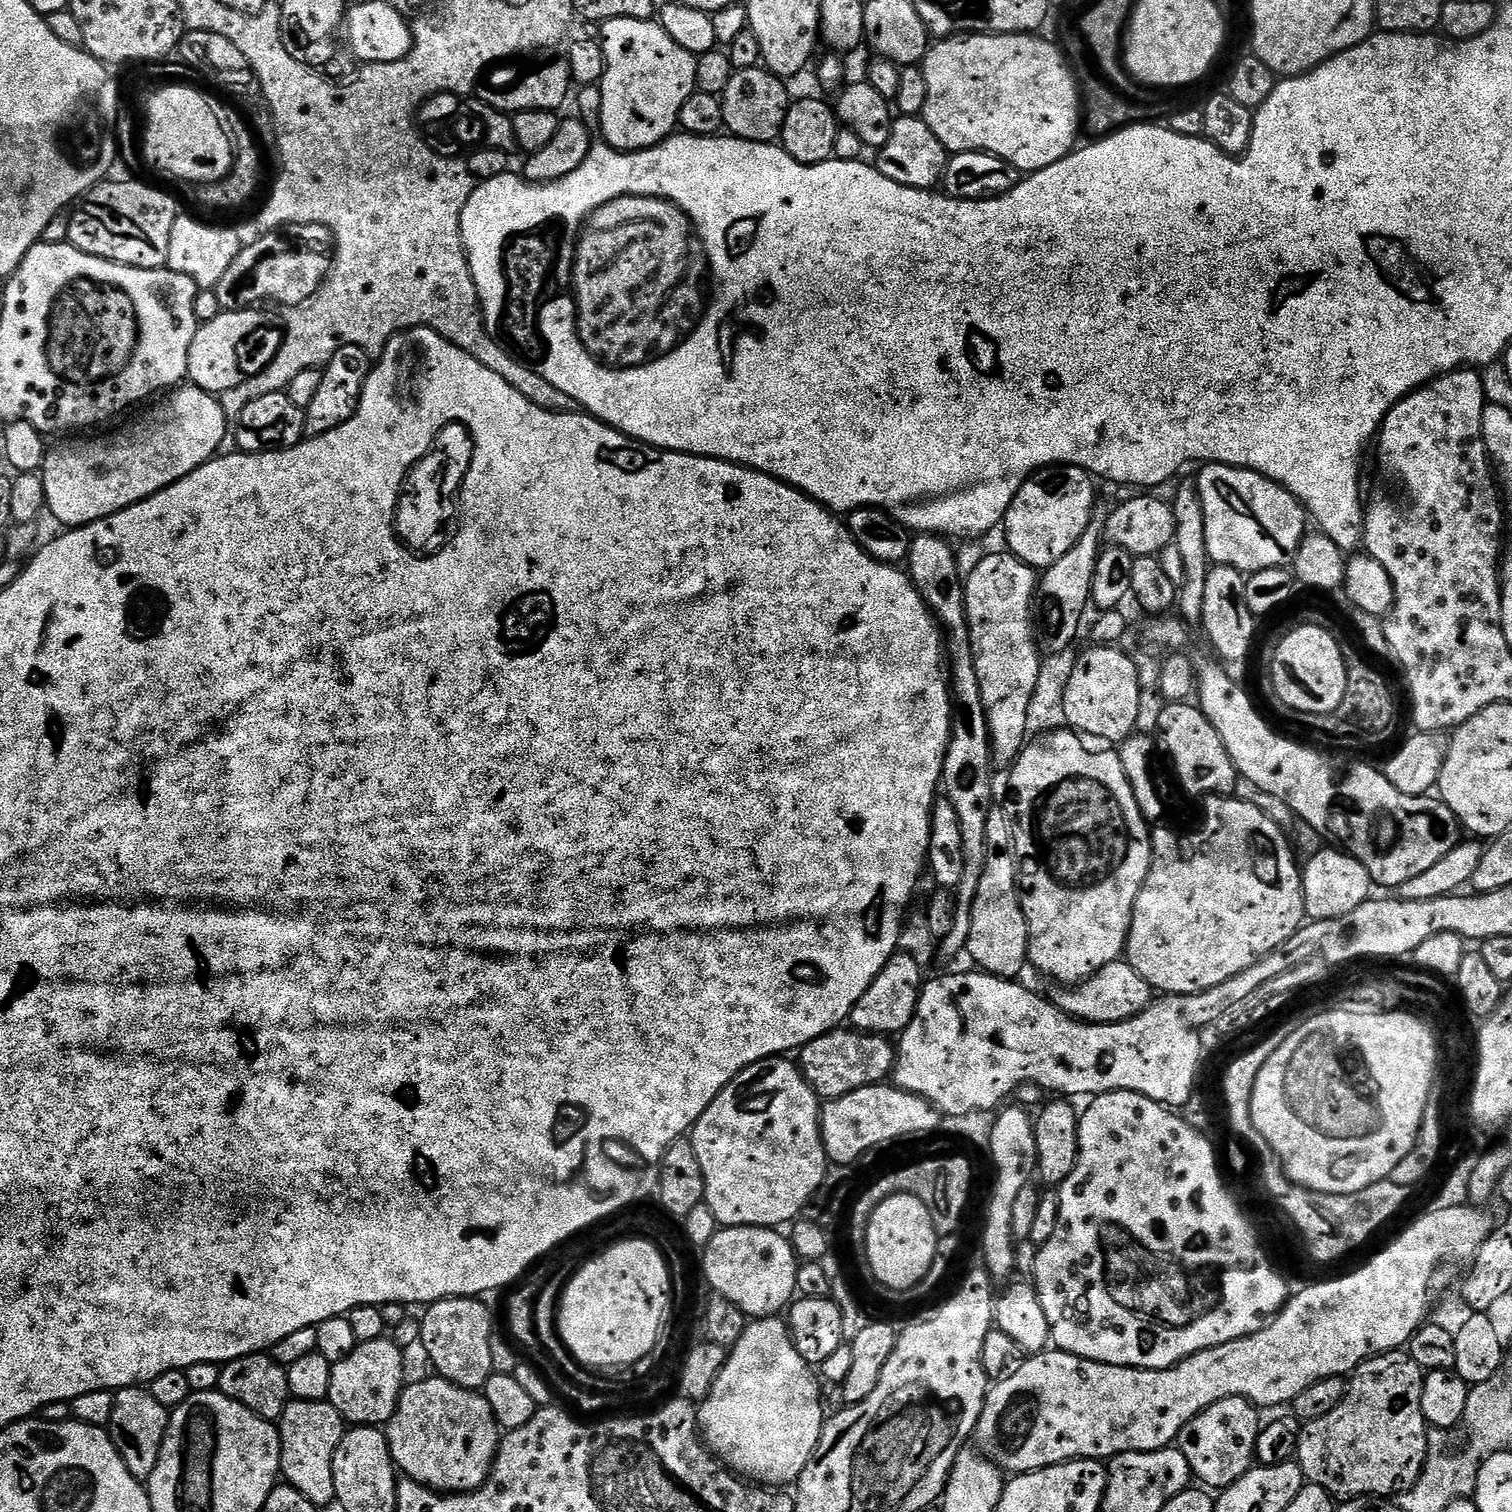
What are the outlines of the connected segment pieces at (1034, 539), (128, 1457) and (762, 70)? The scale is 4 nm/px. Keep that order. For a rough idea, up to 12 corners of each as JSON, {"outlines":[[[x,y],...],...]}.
{"outlines":[[[1083,468],[1035,472],[1004,516],[1007,551],[1053,568],[1094,519]],[[119,1389],[106,1431],[136,1480],[158,1466],[169,1409]],[[763,66],[733,71],[720,101],[738,140],[779,141],[790,97]]]}

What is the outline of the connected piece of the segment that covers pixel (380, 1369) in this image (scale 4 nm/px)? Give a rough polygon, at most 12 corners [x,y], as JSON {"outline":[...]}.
{"outline":[[390,1338],[332,1365],[328,1400],[352,1426],[396,1411],[405,1353]]}

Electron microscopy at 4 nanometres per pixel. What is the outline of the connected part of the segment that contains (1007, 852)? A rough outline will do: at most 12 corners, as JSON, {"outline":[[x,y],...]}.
{"outline":[[993,807],[966,949],[1003,980],[1028,964],[1014,824]]}

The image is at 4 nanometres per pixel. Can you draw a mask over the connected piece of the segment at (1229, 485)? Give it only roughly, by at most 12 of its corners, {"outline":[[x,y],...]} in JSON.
{"outline":[[1248,468],[1195,477],[1213,565],[1295,565],[1304,505]]}

